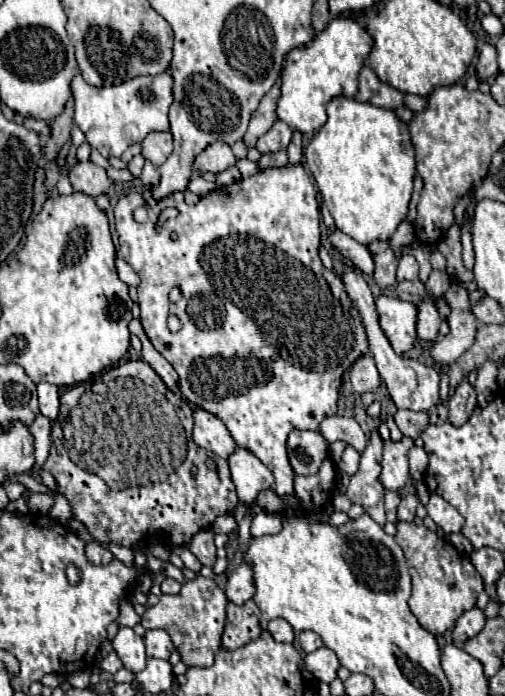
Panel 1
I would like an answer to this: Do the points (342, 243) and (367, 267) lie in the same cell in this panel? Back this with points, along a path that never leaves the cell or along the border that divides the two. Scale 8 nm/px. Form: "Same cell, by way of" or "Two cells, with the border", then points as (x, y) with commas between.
Same cell, by way of (355, 249)

